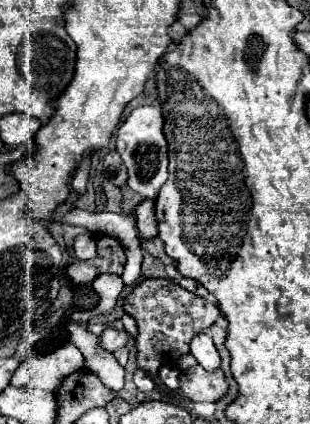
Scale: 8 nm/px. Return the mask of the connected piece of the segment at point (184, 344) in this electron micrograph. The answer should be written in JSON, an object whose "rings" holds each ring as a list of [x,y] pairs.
{"rings":[[[149,278],[138,284],[138,287],[124,299],[124,311],[132,315],[138,325],[136,363],[142,371],[146,371],[152,377],[158,389],[164,389],[164,383],[158,375],[160,367],[176,365],[180,355],[190,353],[192,337],[212,327],[214,321],[220,317],[220,309],[214,303],[208,303],[196,293],[182,289],[172,279],[162,278]]]}

